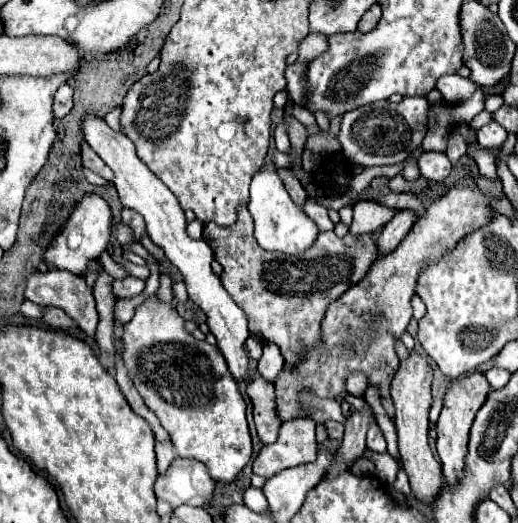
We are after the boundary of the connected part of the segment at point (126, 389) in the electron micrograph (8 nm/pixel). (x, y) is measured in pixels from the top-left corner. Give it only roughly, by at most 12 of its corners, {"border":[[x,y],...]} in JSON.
{"border":[[117,357],[117,383],[131,409],[153,429],[157,441],[171,441],[157,415],[143,403]]}

